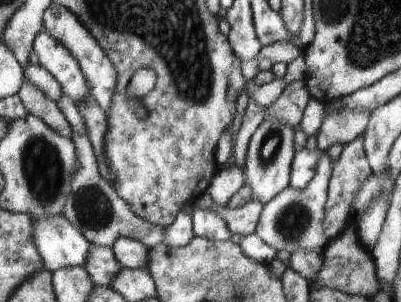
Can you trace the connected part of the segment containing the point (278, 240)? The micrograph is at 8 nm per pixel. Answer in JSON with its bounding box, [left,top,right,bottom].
[255,151,332,255]

